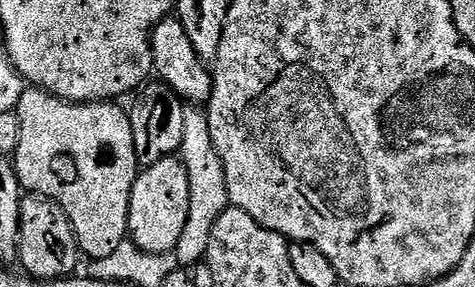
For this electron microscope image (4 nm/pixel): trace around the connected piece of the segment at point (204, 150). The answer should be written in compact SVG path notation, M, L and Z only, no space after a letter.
M186 105L185 137L182 141L179 156L186 172L189 174L190 208L189 218L181 234L181 240L178 241L176 246L175 255L182 267L191 268L204 261L213 224L220 218L221 212L230 205L223 161L220 160L216 146L213 144L207 115L198 105Z

